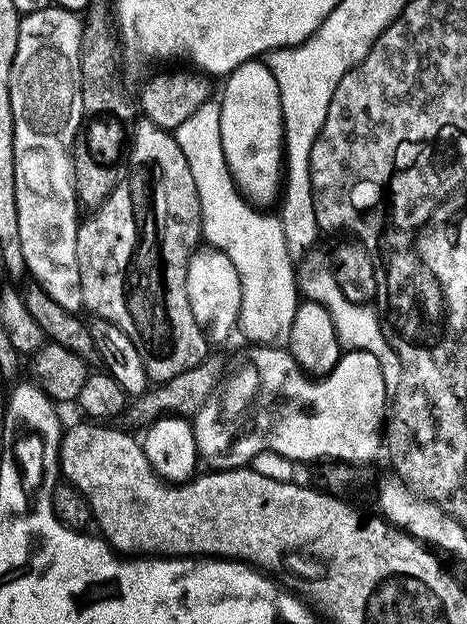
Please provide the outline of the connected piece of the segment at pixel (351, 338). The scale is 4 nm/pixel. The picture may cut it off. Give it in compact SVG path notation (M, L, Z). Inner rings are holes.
M312 251L305 256L297 267L297 280L300 294L306 299L321 304L333 319L336 337L342 350L369 351L370 354L377 355L381 363L382 373L385 375L386 383L389 387L396 386L399 376L404 371L404 365L400 363L399 356L392 348L388 339L384 324L374 313L368 304L355 304L343 295L335 276L332 266L320 251ZM385 330L385 333L383 331Z

